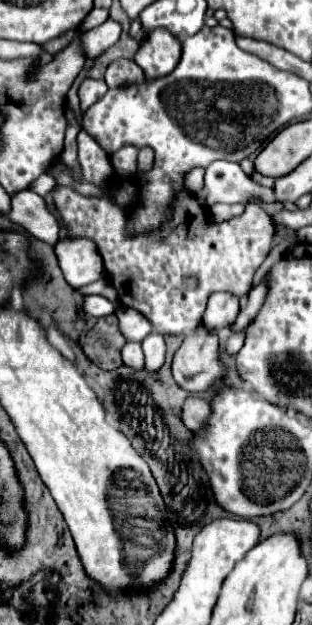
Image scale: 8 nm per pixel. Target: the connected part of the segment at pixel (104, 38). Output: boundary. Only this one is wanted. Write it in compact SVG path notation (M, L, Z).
M107 19L105 23L101 23L99 27L85 31L83 33L83 45L87 51L87 57L99 57L101 53L105 53L111 45L115 45L121 37L121 23Z

